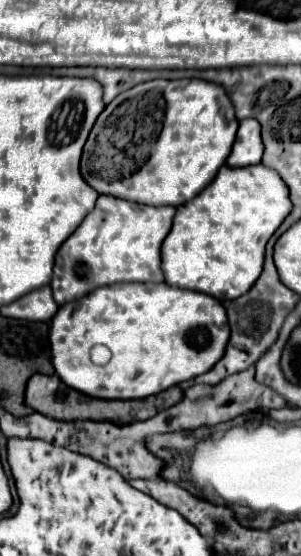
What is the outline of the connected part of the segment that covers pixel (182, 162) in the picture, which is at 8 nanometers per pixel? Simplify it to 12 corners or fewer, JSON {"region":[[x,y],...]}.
{"region":[[147,81],[97,117],[81,177],[179,207],[225,165],[223,87]]}

